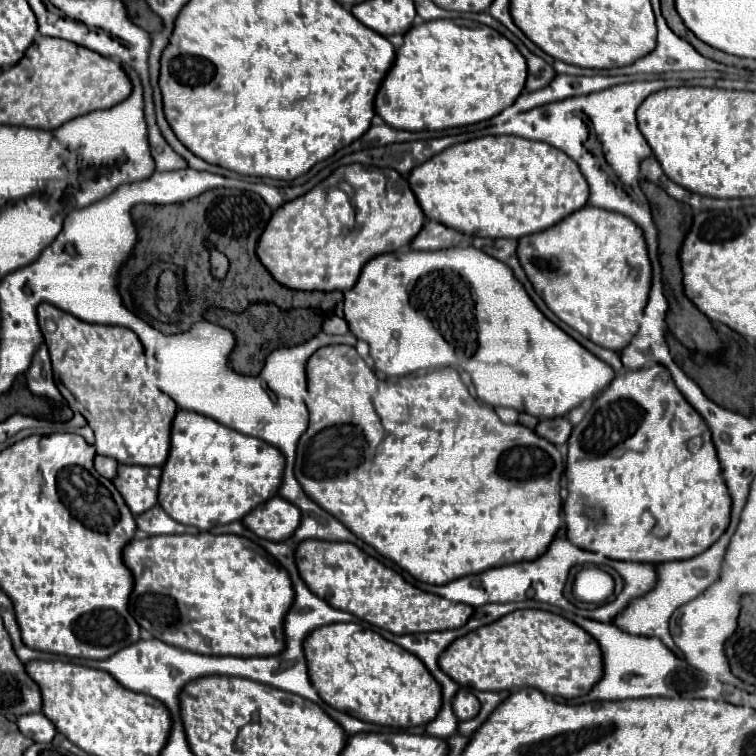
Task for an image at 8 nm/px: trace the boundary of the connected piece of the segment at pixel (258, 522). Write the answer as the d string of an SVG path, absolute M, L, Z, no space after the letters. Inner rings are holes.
M273 496L269 502L251 510L243 520L243 526L265 540L287 540L301 522L299 508L281 496Z

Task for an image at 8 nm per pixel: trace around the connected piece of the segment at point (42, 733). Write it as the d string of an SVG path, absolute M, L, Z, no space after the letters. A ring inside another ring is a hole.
M23 714L17 718L17 726L25 736L31 736L33 742L51 742L57 734L53 722L45 714Z

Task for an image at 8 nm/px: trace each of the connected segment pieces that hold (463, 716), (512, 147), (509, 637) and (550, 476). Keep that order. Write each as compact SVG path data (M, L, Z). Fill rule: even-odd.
M459 688L455 698L453 698L453 712L459 720L471 720L477 716L481 704L479 700L475 698L475 694L471 694L469 690L465 688Z
M481 136L481 138L475 138L475 140L469 140L469 142L461 142L461 144L453 144L449 148L445 148L443 152L435 154L433 158L425 160L421 166L413 168L407 176L407 182L425 214L427 220L437 220L441 222L443 226L451 226L453 230L465 234L465 236L483 236L483 238L521 238L521 236L527 236L527 234L535 234L535 232L541 232L545 228L551 228L555 226L557 222L561 222L565 216L569 216L571 212L583 208L587 204L587 198L589 198L589 186L583 178L583 174L579 172L579 166L561 150L545 144L545 142L535 142L535 140L525 140L525 138L519 138L519 136Z
M515 610L497 622L481 626L461 638L457 638L449 648L439 656L439 666L443 664L443 672L457 682L459 686L473 686L475 690L501 692L511 688L537 688L549 696L577 698L587 694L603 676L603 660L599 644L593 636L589 636L583 628L569 622L563 616L543 612L543 610Z
M323 346L307 360L307 396L305 404L309 408L309 426L299 438L295 478L303 492L325 512L333 514L341 524L345 524L355 536L373 546L381 556L391 558L397 566L407 570L415 580L427 584L447 584L451 580L477 574L495 566L515 564L539 558L559 528L561 496L559 480L563 476L563 460L559 450L539 438L533 430L521 424L503 424L491 406L481 406L469 394L467 386L461 382L455 368L433 370L425 376L403 376L403 378L381 378L371 370L353 346Z

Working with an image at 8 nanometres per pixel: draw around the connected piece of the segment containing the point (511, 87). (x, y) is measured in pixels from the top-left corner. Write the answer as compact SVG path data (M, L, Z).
M429 20L413 26L403 36L403 44L395 52L395 62L377 90L375 114L379 114L389 126L397 130L443 130L475 124L489 120L503 108L511 106L521 94L525 78L525 58L505 36L493 28L459 28L453 20Z

